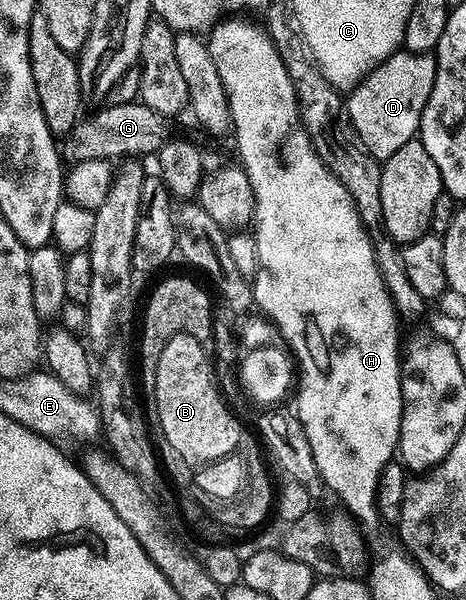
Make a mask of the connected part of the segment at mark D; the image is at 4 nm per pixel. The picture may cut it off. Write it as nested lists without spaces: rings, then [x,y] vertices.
[[[398,50],[392,52],[381,64],[376,64],[368,74],[357,83],[348,93],[343,104],[344,115],[348,118],[353,132],[357,135],[356,143],[369,156],[378,162],[383,162],[403,142],[414,139],[421,127],[421,115],[423,106],[427,106],[427,98],[431,98],[431,86],[435,86],[435,70],[437,69],[437,58],[433,52],[406,52]]]

